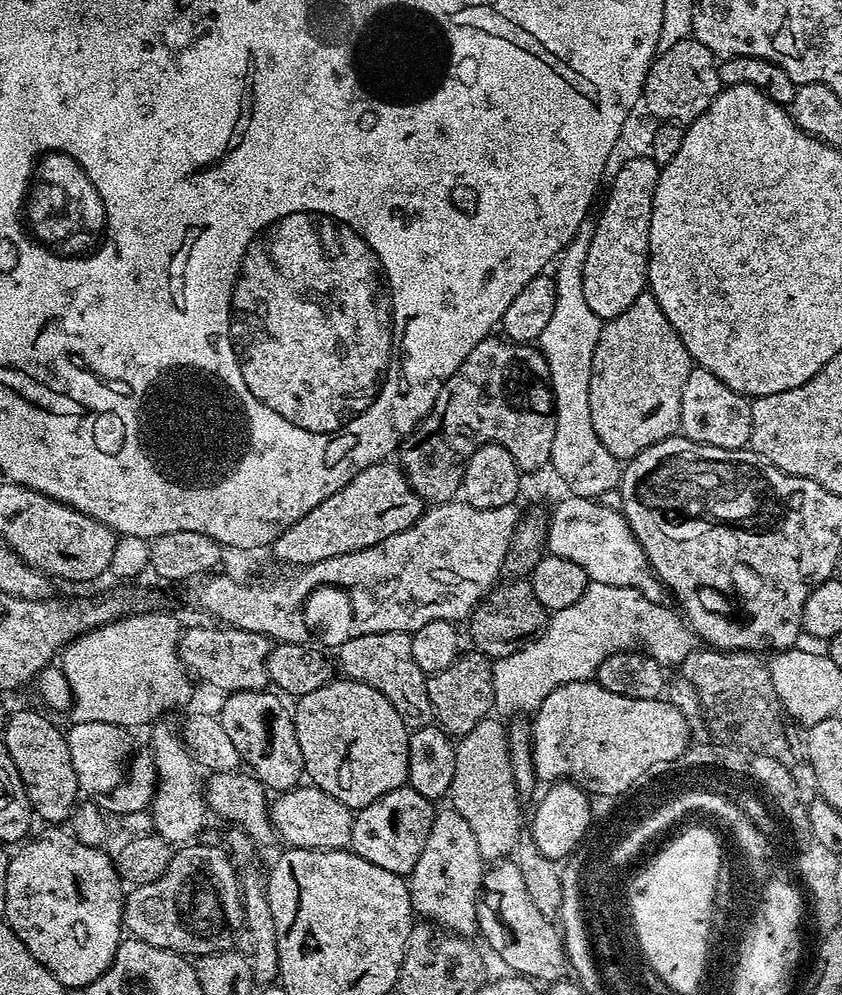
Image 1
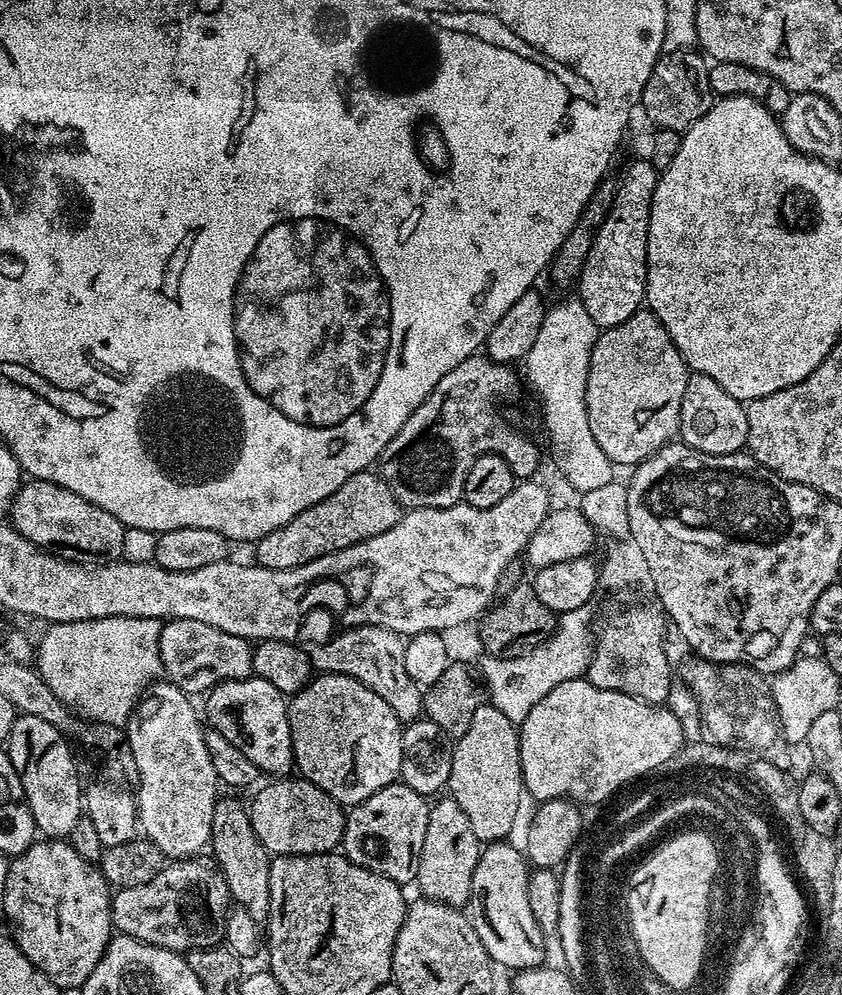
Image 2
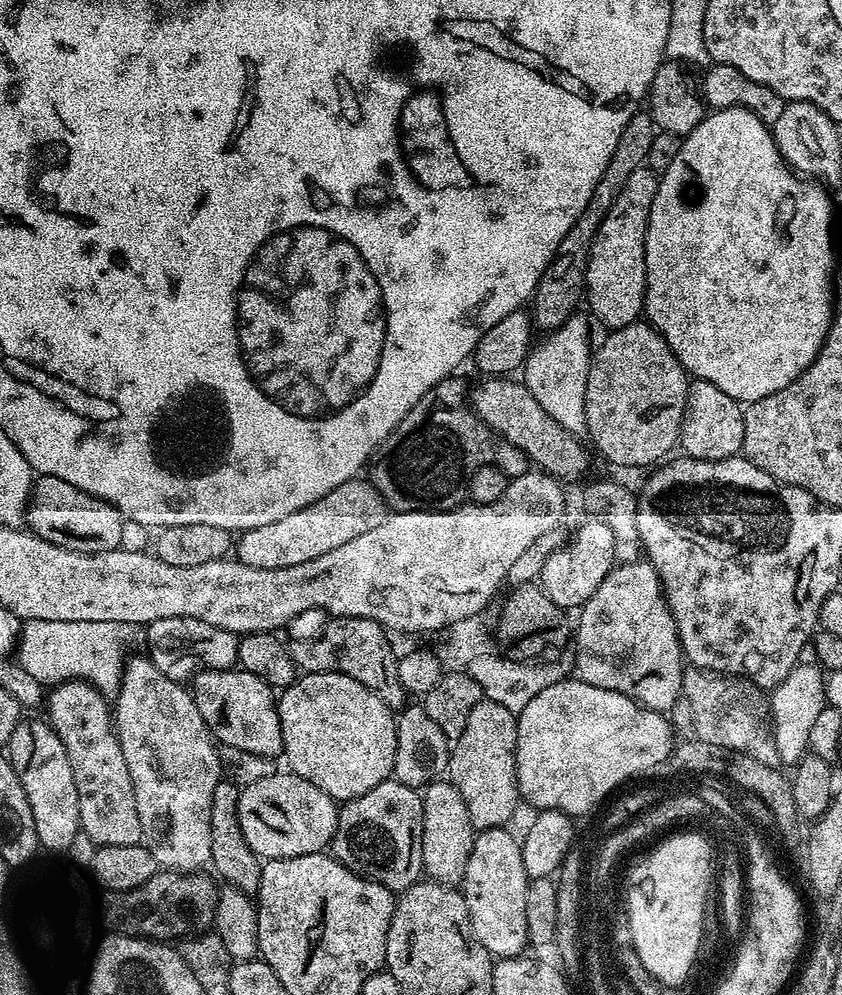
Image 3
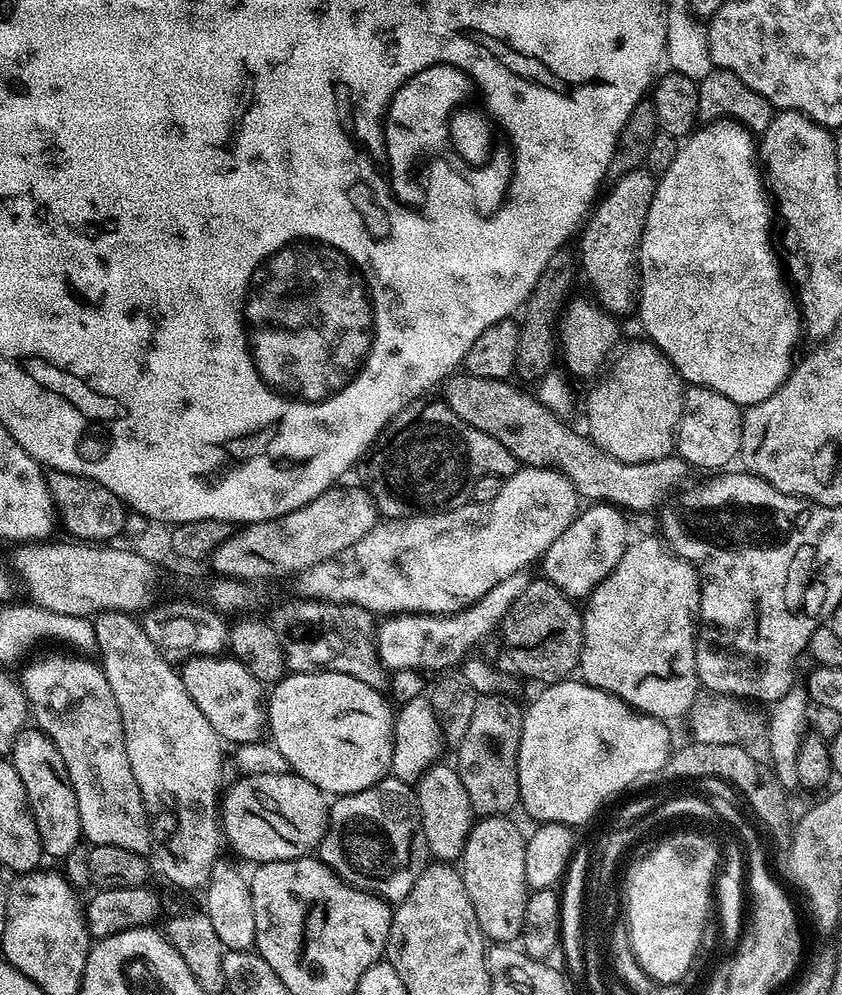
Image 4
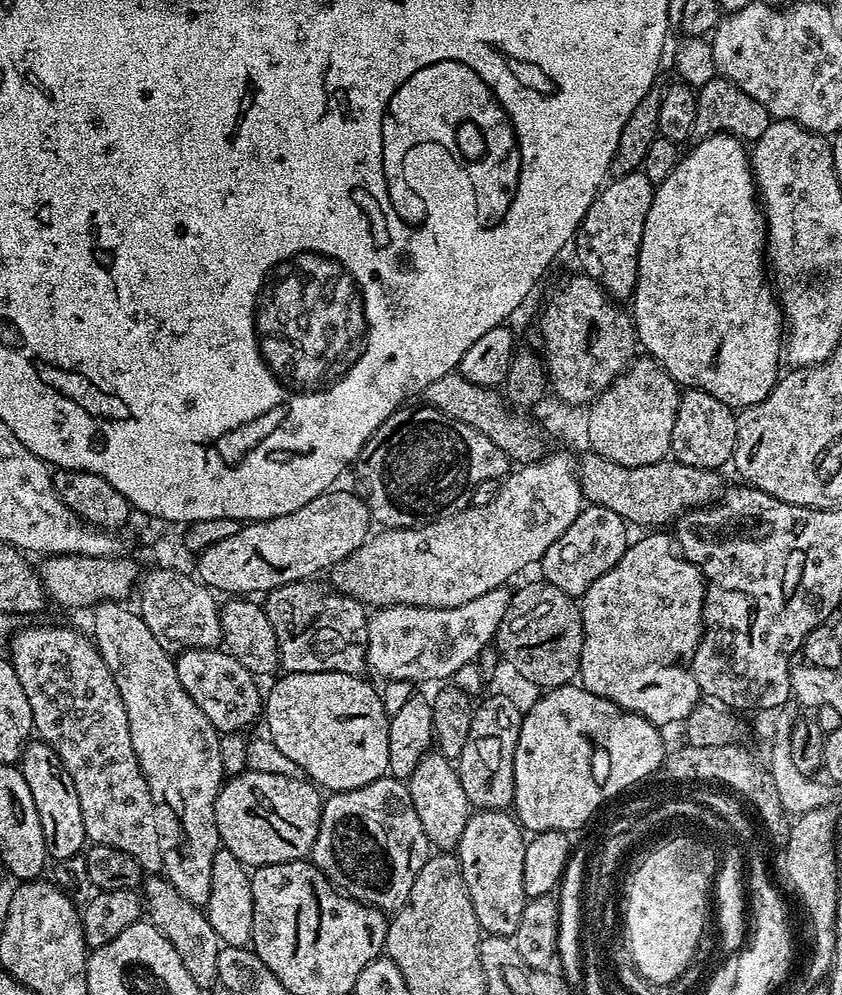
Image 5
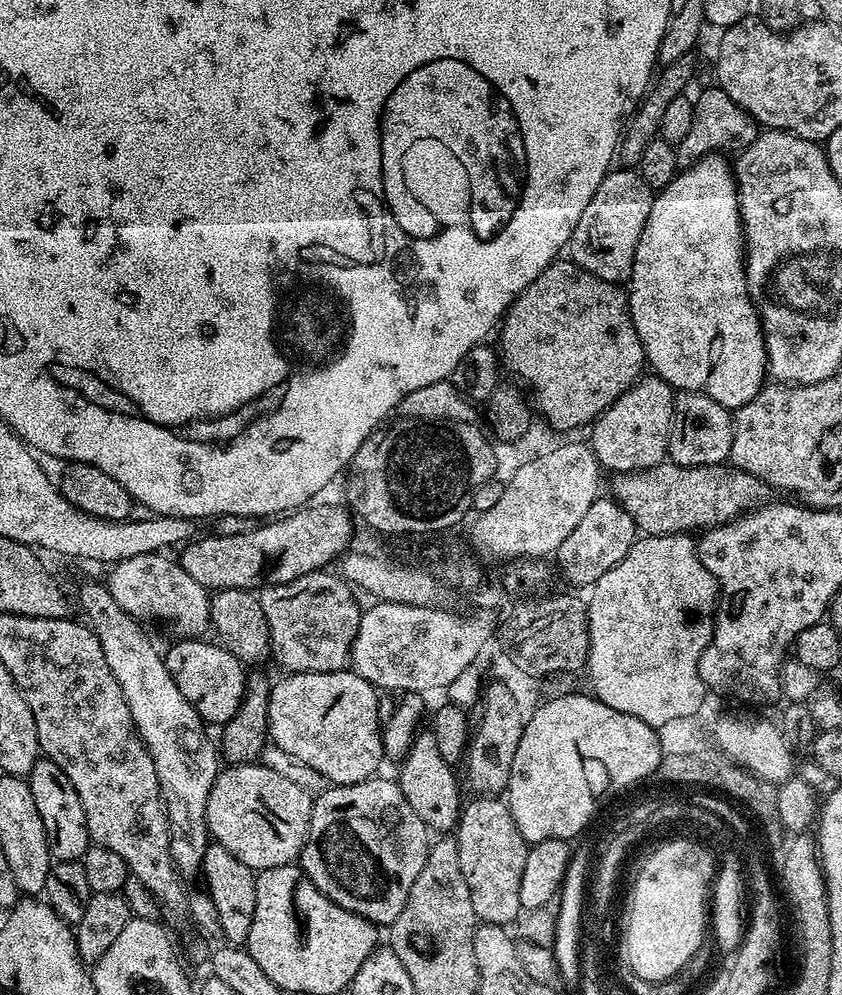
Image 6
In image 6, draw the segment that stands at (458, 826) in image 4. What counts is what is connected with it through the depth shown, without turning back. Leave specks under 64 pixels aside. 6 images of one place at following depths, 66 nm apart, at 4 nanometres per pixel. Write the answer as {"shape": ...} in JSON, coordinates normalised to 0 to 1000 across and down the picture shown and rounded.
{"shape":[[[512,734],[495,736],[487,754],[480,764],[474,765],[475,780],[473,787],[477,798],[482,798],[482,806],[492,810],[492,818],[501,822],[501,826],[514,837],[536,837],[546,827],[549,815],[549,803],[546,804],[546,792],[542,789],[542,780],[538,769],[525,762],[520,754],[520,746],[515,744]]]}

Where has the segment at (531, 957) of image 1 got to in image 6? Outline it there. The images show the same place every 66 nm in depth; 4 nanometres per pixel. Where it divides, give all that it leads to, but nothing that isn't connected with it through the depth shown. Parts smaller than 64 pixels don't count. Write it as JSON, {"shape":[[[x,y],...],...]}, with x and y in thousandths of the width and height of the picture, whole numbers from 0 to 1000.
{"shape":[[[570,798],[550,809],[546,827],[540,833],[544,863],[558,892],[563,919],[570,929],[608,931],[620,920],[618,895],[620,874],[625,870],[628,849],[620,842],[602,807],[584,798]]]}

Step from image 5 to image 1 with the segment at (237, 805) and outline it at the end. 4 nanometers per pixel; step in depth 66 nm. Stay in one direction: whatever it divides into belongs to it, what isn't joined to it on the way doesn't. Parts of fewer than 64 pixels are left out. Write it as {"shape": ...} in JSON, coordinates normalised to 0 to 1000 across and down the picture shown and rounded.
{"shape":[[[353,790],[346,792],[342,796],[331,797],[322,805],[322,821],[323,821],[323,828],[327,832],[328,839],[335,845],[338,844],[338,849],[342,852],[367,852],[368,854],[401,854],[403,852],[412,853],[418,846],[418,821],[420,819],[419,813],[412,812],[406,806],[401,806],[401,802],[397,802],[392,798],[387,798],[387,794],[382,794],[381,792],[374,790],[365,790],[366,792],[361,792],[362,790]]]}

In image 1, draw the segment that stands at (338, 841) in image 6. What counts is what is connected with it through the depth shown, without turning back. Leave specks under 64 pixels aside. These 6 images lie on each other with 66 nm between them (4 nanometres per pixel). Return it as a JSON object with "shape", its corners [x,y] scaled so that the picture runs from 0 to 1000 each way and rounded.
{"shape":[[[483,790],[463,794],[463,798],[419,819],[417,855],[435,862],[435,866],[444,866],[444,870],[454,870],[454,874],[483,881],[492,874],[492,866],[496,866],[496,858],[501,858],[501,850],[506,850],[506,842],[511,842],[514,819],[514,805],[501,802],[496,794]]]}

